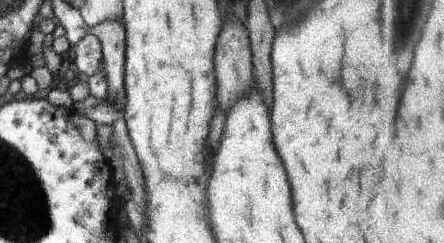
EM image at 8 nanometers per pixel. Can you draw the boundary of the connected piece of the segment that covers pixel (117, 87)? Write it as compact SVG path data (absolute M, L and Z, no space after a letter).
M112 19L109 21L104 21L103 23L97 24L95 27L90 27L89 35L94 35L101 44L102 47L102 60L104 62L103 71L105 71L105 78L107 79L108 83L108 90L107 90L107 96L103 98L103 100L98 100L97 98L93 97L92 95L89 95L84 99L83 105L85 108L95 107L98 105L107 105L110 103L113 107L120 107L123 109L124 114L124 107L125 107L125 72L124 72L124 65L125 65L125 50L126 50L126 29L124 28L124 24L121 21L118 21L117 19Z

